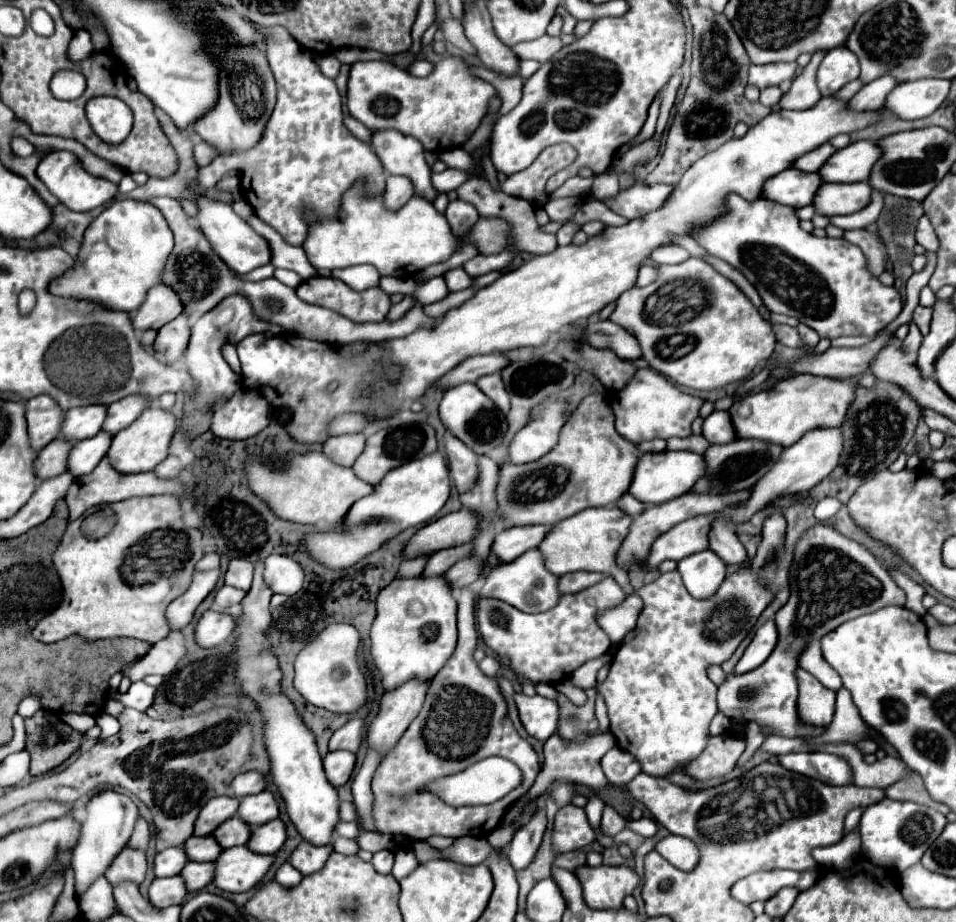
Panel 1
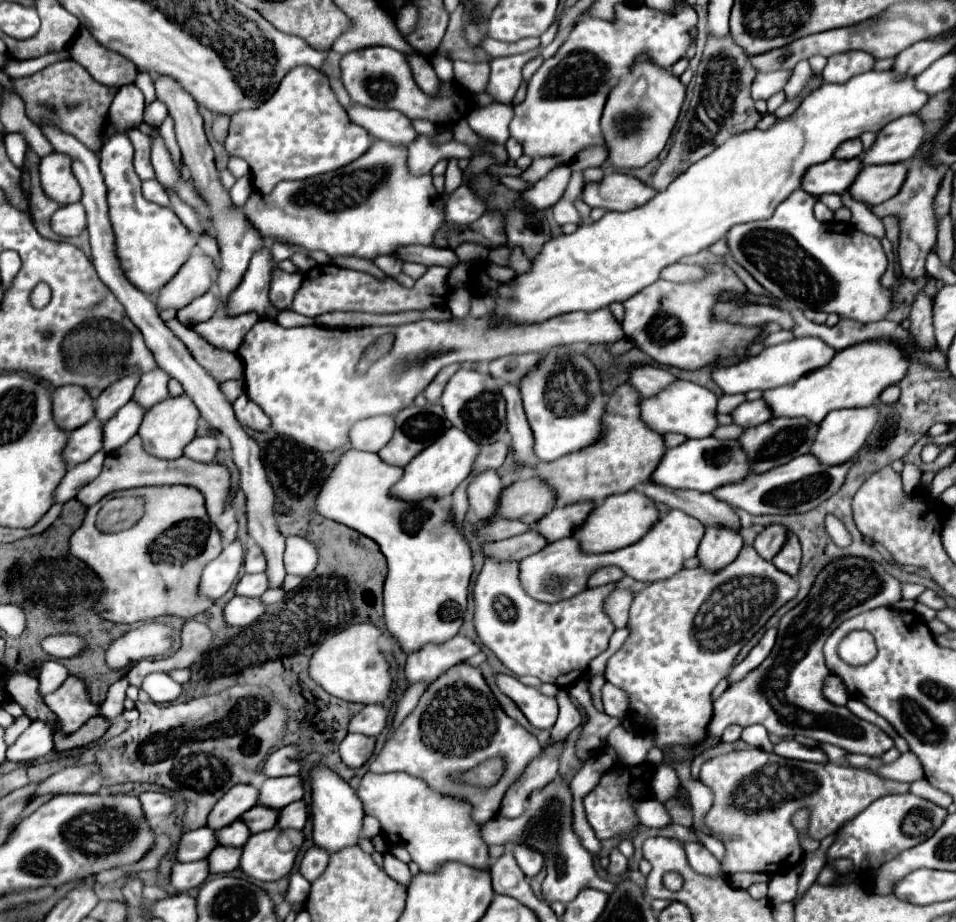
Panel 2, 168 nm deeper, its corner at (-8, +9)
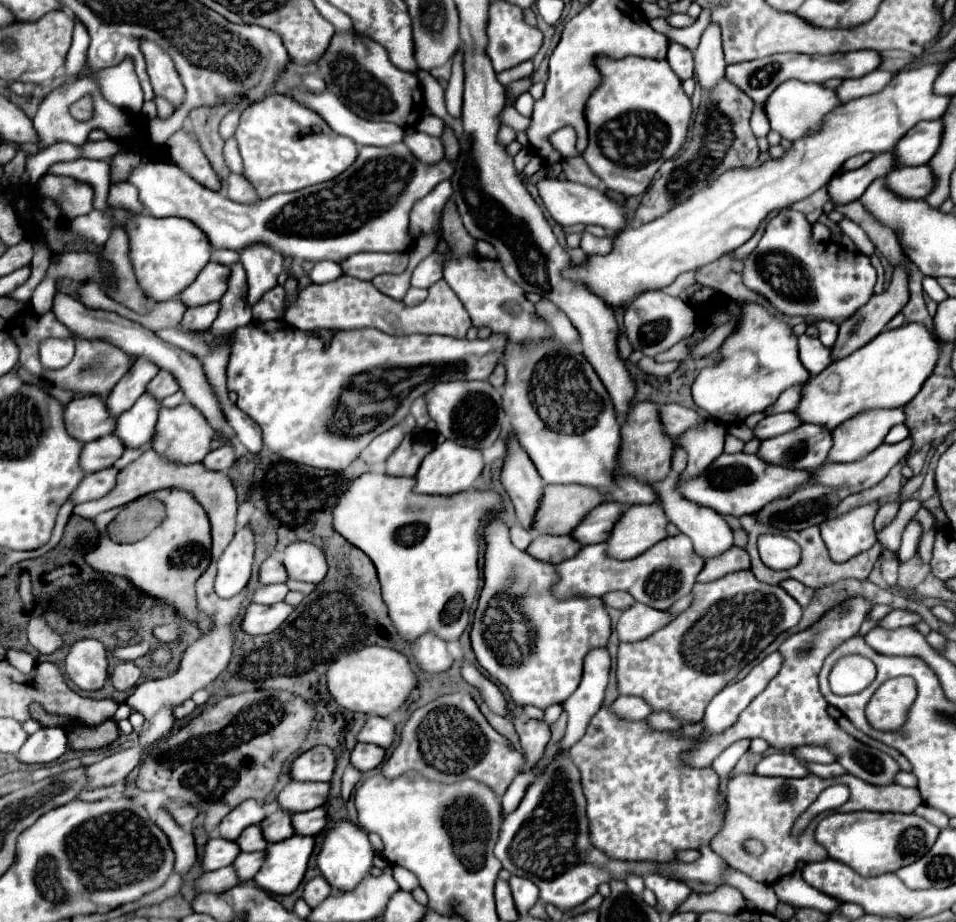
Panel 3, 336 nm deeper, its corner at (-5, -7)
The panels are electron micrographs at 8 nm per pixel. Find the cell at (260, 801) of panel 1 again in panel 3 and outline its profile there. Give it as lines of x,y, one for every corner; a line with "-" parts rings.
290,782
284,786
284,790
278,794
276,802
286,812
306,812
322,806
328,798
328,782

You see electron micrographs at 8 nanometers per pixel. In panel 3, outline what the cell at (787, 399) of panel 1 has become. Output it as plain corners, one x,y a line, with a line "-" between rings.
912,322
896,330
884,330
866,346
812,376
804,384
802,398
794,408
796,416
800,416
804,424
834,430
844,420
866,410
902,408
920,392
924,380
934,370
938,354
940,342
922,324

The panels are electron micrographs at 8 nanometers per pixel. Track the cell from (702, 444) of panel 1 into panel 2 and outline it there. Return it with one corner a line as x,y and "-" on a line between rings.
731,424
731,426
719,426
713,436
715,438
739,438
739,434
743,432
745,432
743,428
739,428
737,424

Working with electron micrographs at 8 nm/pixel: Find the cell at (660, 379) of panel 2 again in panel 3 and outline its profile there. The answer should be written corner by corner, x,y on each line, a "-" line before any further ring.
662,404
660,406
660,422
664,424
664,432
668,436
680,436
688,428
700,424
704,418
694,410
680,404

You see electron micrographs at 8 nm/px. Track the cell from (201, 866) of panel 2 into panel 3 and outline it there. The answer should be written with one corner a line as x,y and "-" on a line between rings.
226,866
226,868
214,870
214,872
204,872
198,880
194,880
194,890
196,890
196,894
200,894
200,892
224,892
236,884
240,884
240,880
236,878
234,868

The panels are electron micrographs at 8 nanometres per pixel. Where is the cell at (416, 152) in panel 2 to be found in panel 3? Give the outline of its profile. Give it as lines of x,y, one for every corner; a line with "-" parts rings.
416,132
412,136
406,136
404,144
426,166
434,166
434,164
438,164
444,158
444,150
442,150
440,138
432,138
428,134

